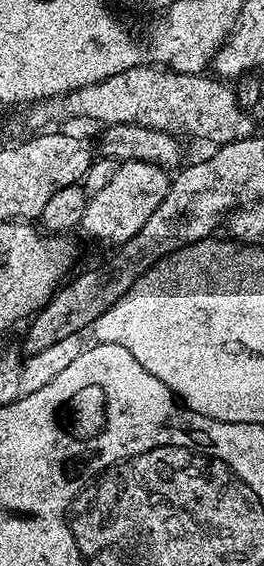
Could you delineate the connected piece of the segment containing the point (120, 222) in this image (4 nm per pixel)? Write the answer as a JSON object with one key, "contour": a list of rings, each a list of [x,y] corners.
{"contour":[[[129,159],[121,162],[118,173],[114,173],[114,178],[105,187],[98,189],[96,195],[88,199],[78,226],[79,230],[84,230],[90,238],[97,239],[100,243],[123,245],[126,241],[130,241],[130,237],[134,237],[134,233],[138,233],[138,229],[142,229],[142,225],[146,225],[146,221],[150,221],[154,209],[158,209],[158,205],[162,205],[162,197],[166,197],[169,182],[169,172],[158,163],[147,163],[141,159]]]}

